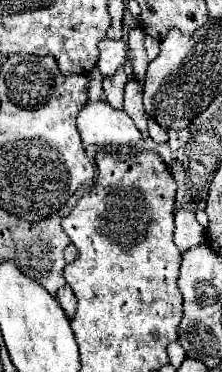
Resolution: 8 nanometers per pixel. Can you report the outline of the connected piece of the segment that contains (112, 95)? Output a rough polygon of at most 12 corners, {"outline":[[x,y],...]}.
{"outline":[[124,69],[104,77],[106,101],[112,107],[122,107],[124,85],[128,77]]}

